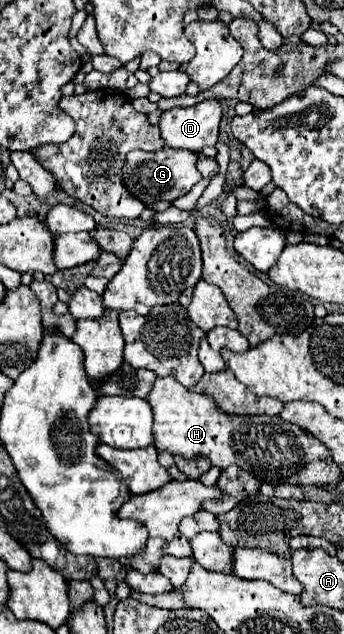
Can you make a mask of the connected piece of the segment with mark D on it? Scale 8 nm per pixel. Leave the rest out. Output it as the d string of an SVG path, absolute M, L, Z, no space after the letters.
M202 101L194 107L164 111L158 127L168 147L202 151L204 147L216 147L220 119L220 101Z

